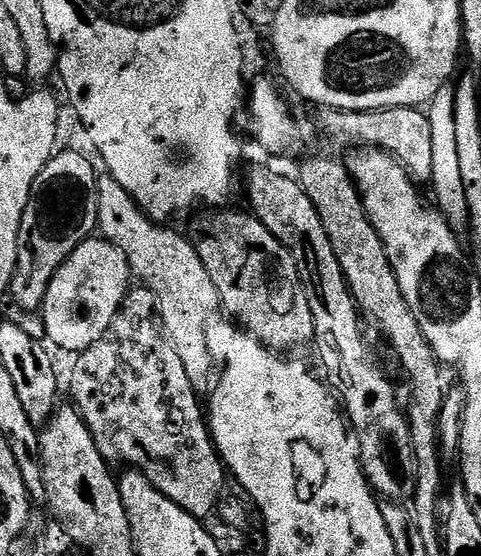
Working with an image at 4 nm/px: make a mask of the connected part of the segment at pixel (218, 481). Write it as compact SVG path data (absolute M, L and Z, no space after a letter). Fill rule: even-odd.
M143 285L130 289L129 293L125 295L125 302L119 308L115 320L111 320L111 328L107 328L105 335L99 340L95 340L95 344L91 344L91 348L80 351L76 358L77 363L74 364L73 371L69 374L69 394L73 397L71 402L77 413L81 415L81 419L87 424L87 428L91 432L91 436L105 461L110 464L126 462L124 464L126 467L143 471L149 483L159 492L163 492L163 496L167 496L175 504L179 504L179 508L183 508L188 514L196 518L208 519L208 514L213 514L222 501L220 498L221 493L225 490L227 471L225 463L221 461L221 457L217 454L216 446L213 445L213 435L209 433L209 423L206 411L203 409L202 399L201 402L197 399L197 394L199 394L198 387L191 384L191 380L187 376L187 368L183 368L183 360L179 360L175 348L165 336L165 331L157 313L155 292L151 292Z

